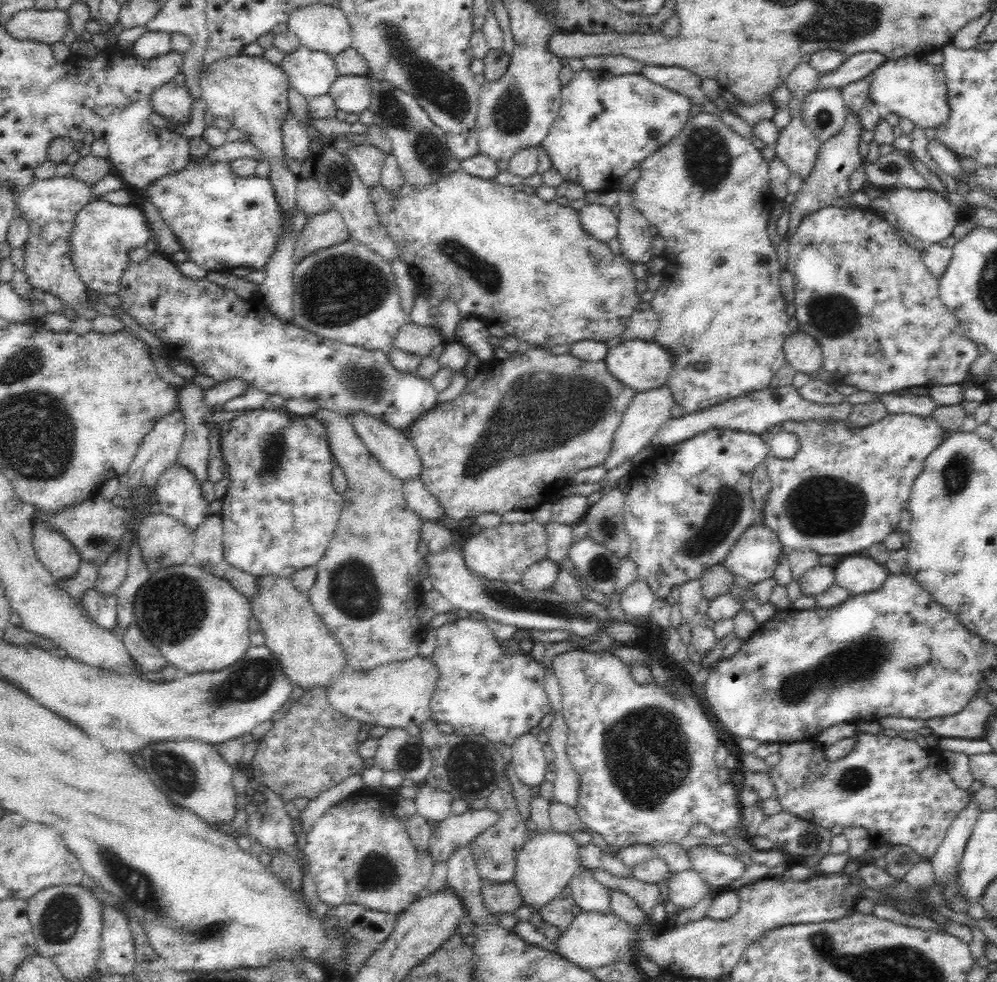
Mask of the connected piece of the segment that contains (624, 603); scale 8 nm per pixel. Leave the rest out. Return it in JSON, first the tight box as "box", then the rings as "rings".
{"box":[620,580,656,617],"rings":[[[635,580],[620,591],[620,605],[626,617],[646,616],[651,614],[656,598],[650,585],[643,580]]]}

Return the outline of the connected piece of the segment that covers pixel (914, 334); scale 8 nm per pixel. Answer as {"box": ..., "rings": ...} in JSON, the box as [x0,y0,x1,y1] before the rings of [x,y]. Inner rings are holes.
{"box":[787,205,979,395],"rings":[[[828,205],[802,217],[796,232],[789,238],[787,269],[794,275],[796,307],[795,317],[798,320],[798,331],[810,334],[822,348],[823,368],[832,373],[834,384],[850,385],[858,391],[868,391],[876,395],[904,393],[912,386],[946,386],[960,384],[968,377],[971,365],[979,356],[978,346],[968,338],[960,327],[956,315],[939,297],[938,279],[928,271],[922,262],[921,252],[910,247],[900,237],[899,232],[878,212],[864,210],[864,207],[852,209],[847,205],[836,207]]]}

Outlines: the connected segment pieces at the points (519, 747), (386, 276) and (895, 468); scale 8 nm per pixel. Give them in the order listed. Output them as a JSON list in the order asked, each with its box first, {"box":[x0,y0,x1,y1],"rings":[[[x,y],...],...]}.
[{"box":[511,732,549,788],"rings":[[[528,732],[514,740],[511,750],[511,764],[518,780],[530,788],[540,786],[545,781],[544,774],[549,764],[544,757],[543,744]]]},{"box":[293,238,409,352],"rings":[[[353,238],[316,250],[314,254],[308,254],[300,262],[296,262],[293,268],[294,323],[322,338],[342,344],[363,346],[370,351],[387,352],[393,346],[392,340],[396,338],[396,332],[409,323],[409,315],[404,313],[398,294],[390,262],[386,262],[379,254],[370,250],[370,247]]]},{"box":[762,413,944,555],"rings":[[[887,413],[884,418],[872,422],[872,424],[864,426],[864,428],[853,428],[853,426],[849,426],[847,419],[840,420],[840,422],[814,422],[813,420],[794,422],[793,420],[788,420],[781,425],[784,431],[791,432],[798,437],[801,447],[798,449],[798,452],[796,452],[796,456],[792,459],[768,458],[764,463],[768,470],[768,477],[770,478],[770,492],[768,492],[768,498],[766,498],[764,508],[762,508],[762,515],[764,515],[763,524],[772,530],[772,532],[776,533],[778,539],[780,539],[780,544],[787,550],[810,549],[819,555],[852,555],[854,552],[858,552],[858,550],[864,550],[864,548],[876,544],[876,542],[883,542],[888,534],[894,532],[900,520],[900,512],[906,508],[906,502],[909,499],[912,484],[914,484],[914,481],[924,469],[929,454],[944,440],[944,438],[942,438],[944,430],[938,424],[937,420],[934,420],[931,416],[921,417],[906,413]]]}]

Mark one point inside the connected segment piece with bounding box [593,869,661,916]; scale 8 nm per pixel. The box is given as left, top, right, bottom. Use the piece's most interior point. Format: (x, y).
(646, 895)

